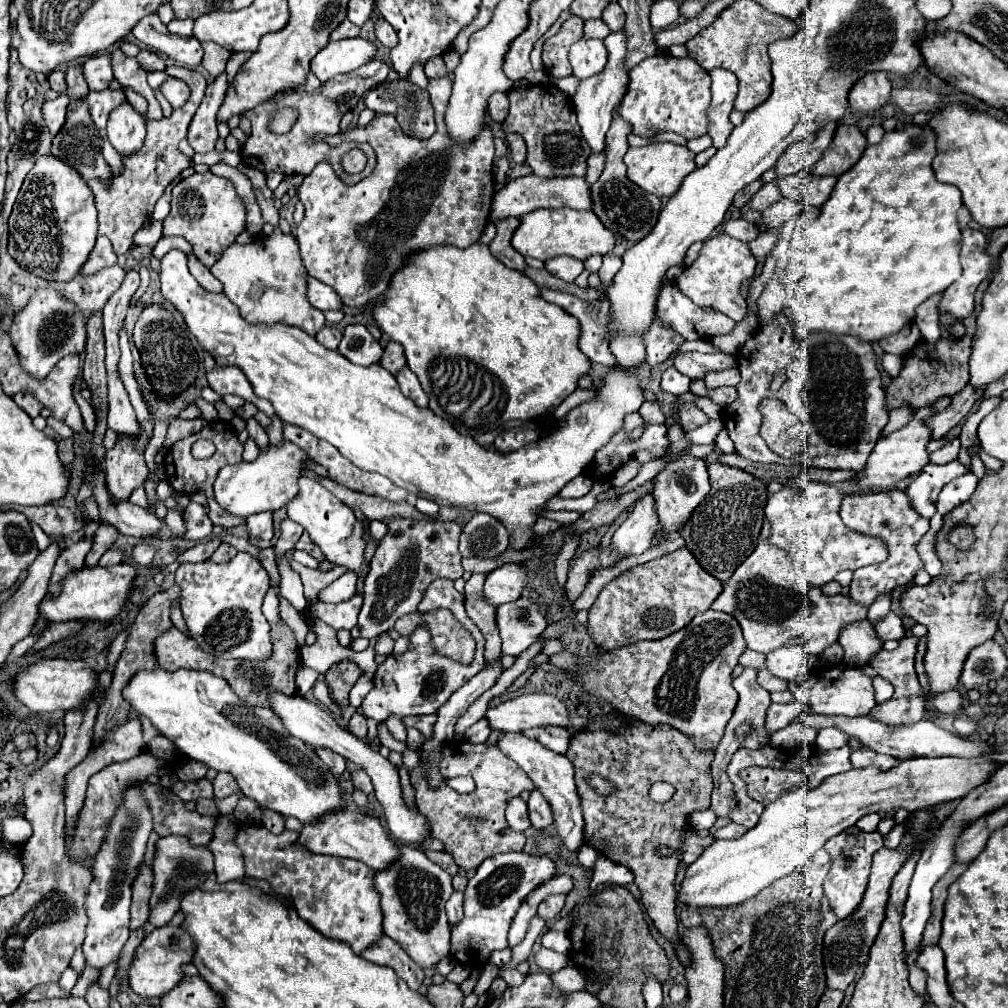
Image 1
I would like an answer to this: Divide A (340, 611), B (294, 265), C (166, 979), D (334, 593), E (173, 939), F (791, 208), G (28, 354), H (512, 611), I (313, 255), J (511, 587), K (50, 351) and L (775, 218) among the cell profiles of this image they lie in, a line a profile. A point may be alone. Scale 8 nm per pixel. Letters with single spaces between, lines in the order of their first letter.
A
B
C E
D
F L
G K
H
I
J

